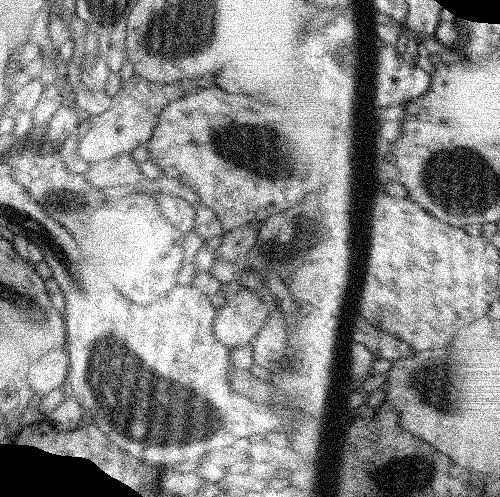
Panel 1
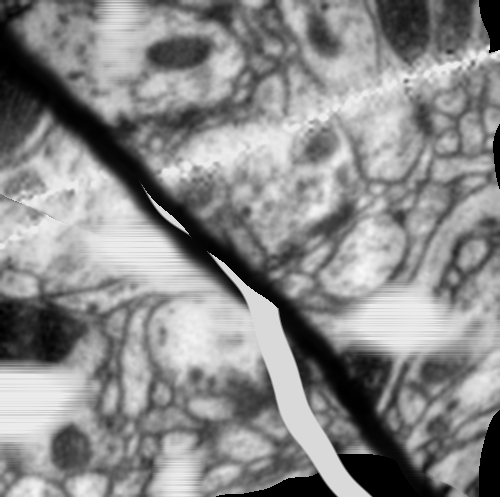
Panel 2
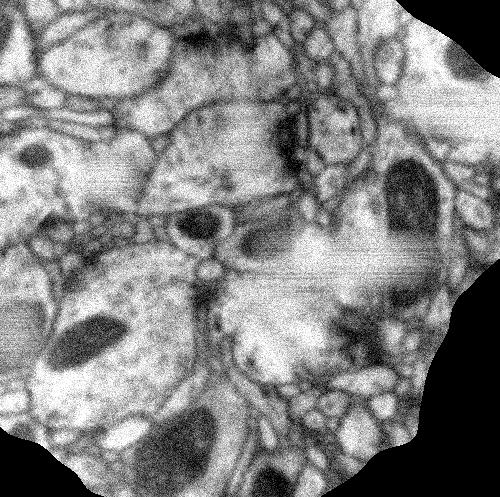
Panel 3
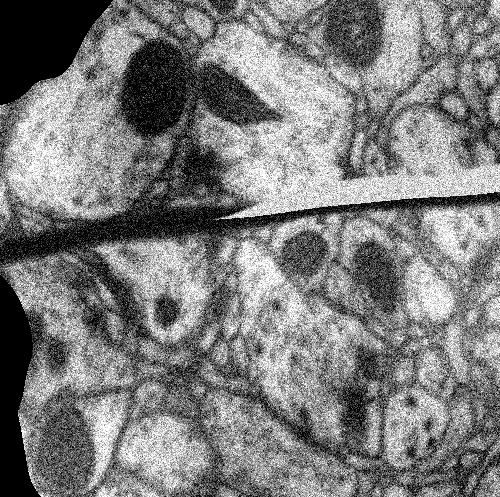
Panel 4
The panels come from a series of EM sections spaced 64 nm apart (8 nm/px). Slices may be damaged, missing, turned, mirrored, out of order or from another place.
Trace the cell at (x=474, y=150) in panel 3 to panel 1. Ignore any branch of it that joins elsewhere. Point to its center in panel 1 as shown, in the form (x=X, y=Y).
(x=49, y=372)

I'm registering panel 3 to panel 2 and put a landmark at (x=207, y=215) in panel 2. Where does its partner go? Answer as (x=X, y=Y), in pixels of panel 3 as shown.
(x=223, y=227)

